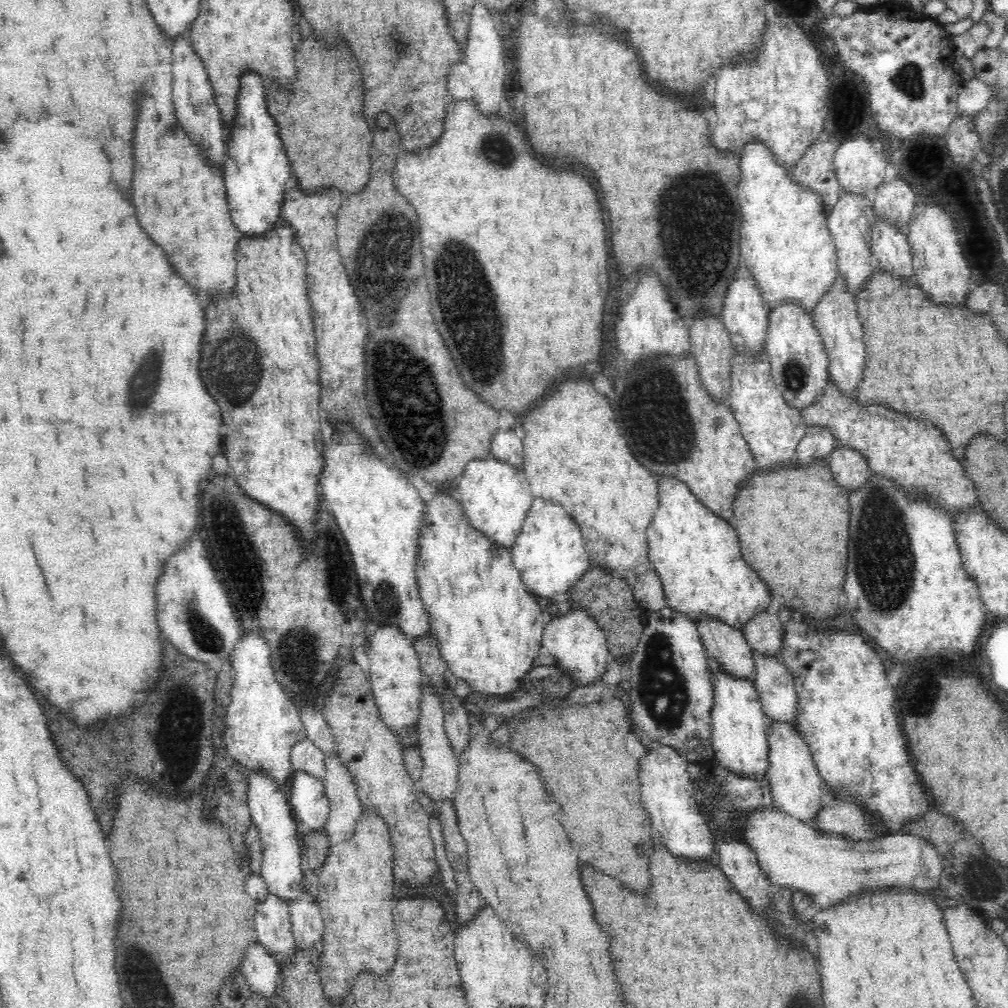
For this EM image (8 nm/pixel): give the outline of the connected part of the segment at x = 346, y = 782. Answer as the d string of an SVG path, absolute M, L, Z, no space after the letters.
M336 751L323 753L323 761L324 774L320 779L330 803L330 812L324 829L331 840L339 839L340 836L349 835L353 831L361 802L354 779Z

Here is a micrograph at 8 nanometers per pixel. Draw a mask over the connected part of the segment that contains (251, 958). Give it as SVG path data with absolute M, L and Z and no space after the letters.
M260 941L246 946L242 956L242 972L246 974L250 990L266 997L275 993L278 969L278 961Z

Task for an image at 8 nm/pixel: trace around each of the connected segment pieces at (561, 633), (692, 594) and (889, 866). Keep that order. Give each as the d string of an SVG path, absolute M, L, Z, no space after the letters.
M576 604L564 614L556 613L546 620L543 632L542 645L548 654L556 659L555 664L570 673L570 677L576 681L576 686L583 687L604 672L606 663L611 658L607 636L586 607Z
M658 476L660 506L654 512L647 530L649 561L660 575L668 606L688 615L692 620L702 613L708 613L741 630L744 621L754 613L767 610L766 606L772 602L770 588L760 578L760 574L752 570L748 562L742 558L734 526L728 520L714 514L704 504L700 504L688 486L689 484L678 480L676 476Z
M772 805L758 810L750 818L740 818L747 844L755 851L760 869L772 889L784 888L812 895L814 907L827 908L856 891L866 892L876 886L920 888L934 892L942 878L943 860L926 837L896 832L876 842L830 840L804 822Z

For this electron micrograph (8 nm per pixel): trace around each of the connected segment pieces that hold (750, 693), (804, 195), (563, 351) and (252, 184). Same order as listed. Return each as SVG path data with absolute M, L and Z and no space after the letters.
M708 657L713 692L710 709L710 746L713 748L713 759L735 773L746 775L766 774L768 768L766 727L768 718L764 714L760 695L753 681L745 676L738 676L726 671L724 665Z
M760 139L748 140L742 145L739 153L739 169L742 170L739 185L737 186L737 197L739 200L740 212L742 212L740 260L744 262L745 266L748 267L750 271L752 271L754 279L758 281L758 287L760 287L760 292L762 293L762 297L764 297L768 308L772 308L782 299L796 299L798 303L804 306L811 314L811 310L816 306L818 299L827 291L827 288L834 282L836 275L839 273L839 268L837 267L837 248L834 244L833 236L830 234L830 229L828 228L828 209L823 203L820 193L795 181L790 175L790 170L782 165L781 161L774 155L774 151L770 149L770 146L766 145L766 143L762 143Z
M448 99L442 136L427 147L413 151L405 150L397 159L393 168L394 184L397 185L398 191L412 202L420 218L426 278L430 286L430 296L434 298L432 314L436 318L438 330L442 332L442 338L446 340L446 346L450 348L450 354L454 356L454 362L460 368L462 378L466 380L470 389L482 396L482 399L494 406L498 412L524 412L530 406L530 402L542 396L546 388L552 382L556 382L556 376L560 372L578 372L588 360L596 360L596 356L600 354L600 344L596 342L602 342L602 312L606 294L609 292L608 244L604 214L594 184L588 176L574 168L558 168L552 166L548 160L538 158L512 118L504 118L500 111L482 112L478 103L473 100Z
M247 69L242 72L239 76L239 89L236 98L235 117L229 130L226 130L224 138L226 158L224 158L222 168L223 177L230 216L234 225L242 231L242 234L257 235L269 229L280 218L283 198L292 174L281 136L278 134L278 125L269 113L264 80L258 71Z

